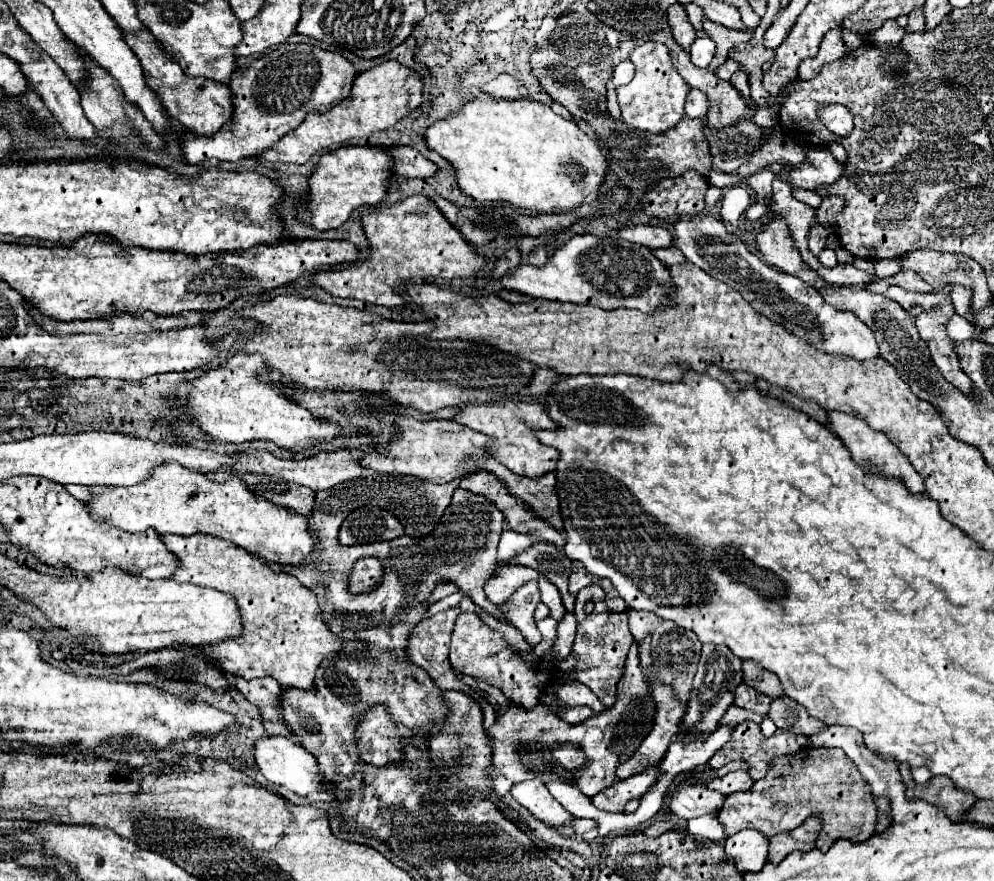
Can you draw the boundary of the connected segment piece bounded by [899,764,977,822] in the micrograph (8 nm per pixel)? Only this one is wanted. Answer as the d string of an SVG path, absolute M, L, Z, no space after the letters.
M901 764L899 770L901 770L901 776L903 776L903 784L907 788L905 790L907 798L925 800L925 802L937 806L951 820L959 822L963 812L967 812L973 806L973 802L977 800L973 794L957 790L947 776L933 776L925 784L917 784L911 778L907 764Z

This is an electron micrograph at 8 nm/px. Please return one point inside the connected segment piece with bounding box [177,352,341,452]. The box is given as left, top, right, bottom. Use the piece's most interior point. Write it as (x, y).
(231, 403)

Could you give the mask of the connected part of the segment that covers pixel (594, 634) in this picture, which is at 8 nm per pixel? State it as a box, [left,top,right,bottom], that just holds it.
[573,588,633,708]

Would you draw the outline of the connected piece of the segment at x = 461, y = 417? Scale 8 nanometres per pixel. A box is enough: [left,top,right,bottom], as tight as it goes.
[455,402,559,478]

